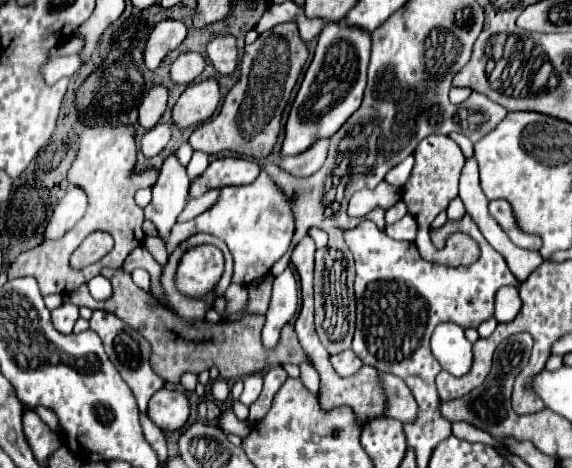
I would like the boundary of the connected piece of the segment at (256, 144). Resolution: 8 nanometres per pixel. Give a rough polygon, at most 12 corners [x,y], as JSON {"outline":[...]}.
{"outline":[[294,23],[246,45],[192,149],[268,157],[308,45]]}

